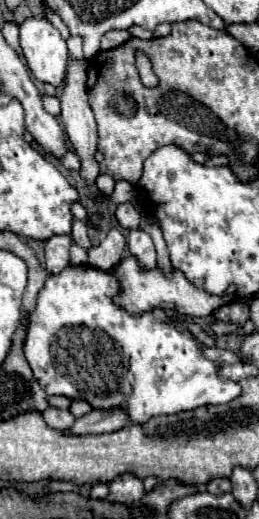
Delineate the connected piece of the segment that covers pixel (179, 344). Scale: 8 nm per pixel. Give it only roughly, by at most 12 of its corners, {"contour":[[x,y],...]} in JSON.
{"contour":[[50,275],[24,355],[48,395],[132,423],[230,403],[198,339]]}

